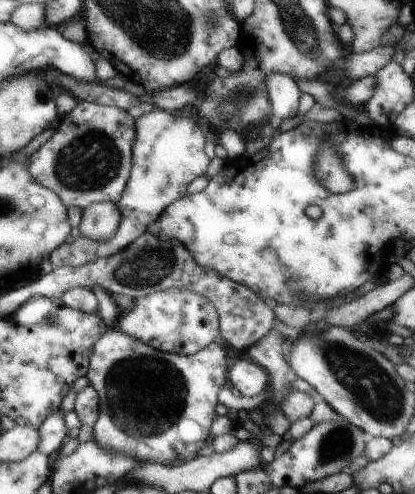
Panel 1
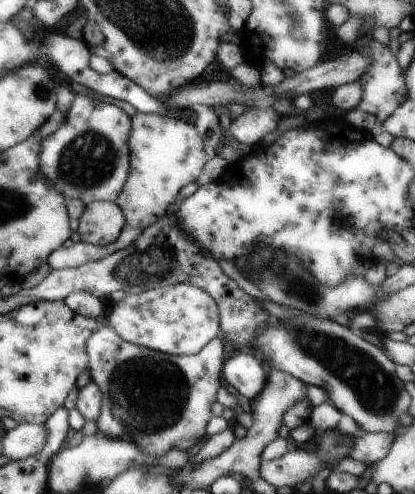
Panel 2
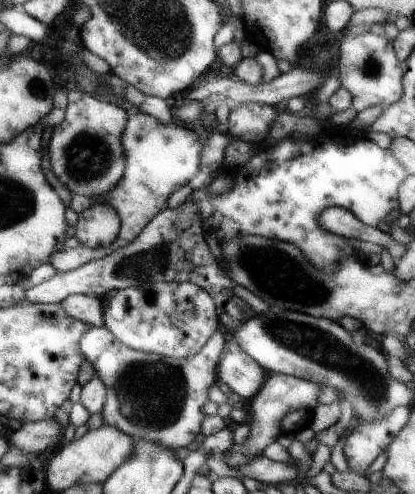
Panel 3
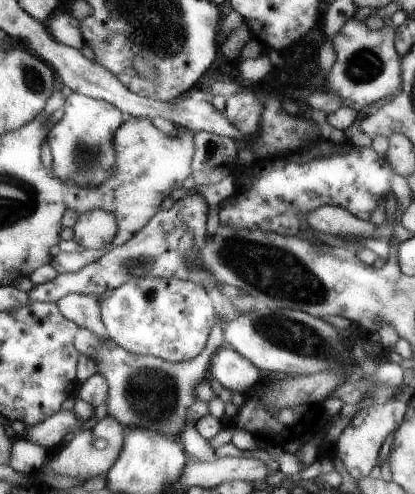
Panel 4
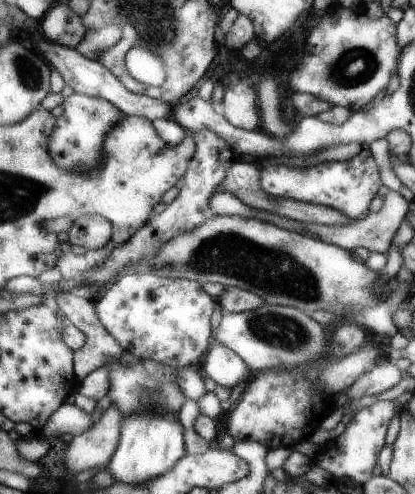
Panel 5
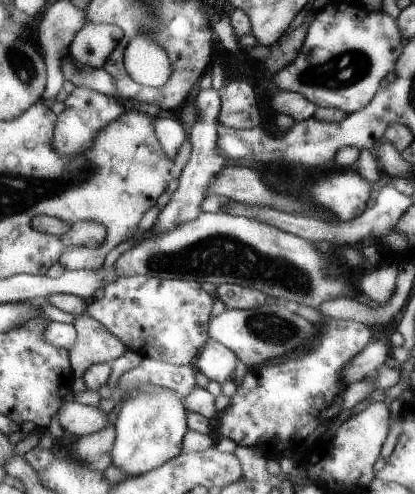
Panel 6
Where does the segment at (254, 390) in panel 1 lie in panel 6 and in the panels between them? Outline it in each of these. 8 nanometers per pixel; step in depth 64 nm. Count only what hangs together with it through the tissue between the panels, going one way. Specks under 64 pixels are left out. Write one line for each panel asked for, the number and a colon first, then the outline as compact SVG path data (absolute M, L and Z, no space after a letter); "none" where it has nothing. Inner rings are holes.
2: M241 350L237 356L227 360L223 380L229 388L235 388L241 396L249 398L249 402L255 402L265 388L265 370L251 350Z
3: M227 352L219 364L219 380L227 384L227 390L237 392L239 396L247 398L249 402L257 394L257 390L263 386L263 370L257 364L255 358L251 358L247 352L231 354Z
4: M221 348L219 354L213 358L211 378L221 382L221 386L231 392L245 392L249 396L249 390L257 386L261 374L253 360L249 360L241 352Z
5: M211 340L211 346L205 354L205 362L201 364L201 374L223 388L235 388L241 382L249 382L251 368L237 352L217 340Z
6: M213 338L207 340L205 348L199 352L195 360L195 368L211 382L219 382L219 384L227 380L233 382L237 366L239 366L237 354Z

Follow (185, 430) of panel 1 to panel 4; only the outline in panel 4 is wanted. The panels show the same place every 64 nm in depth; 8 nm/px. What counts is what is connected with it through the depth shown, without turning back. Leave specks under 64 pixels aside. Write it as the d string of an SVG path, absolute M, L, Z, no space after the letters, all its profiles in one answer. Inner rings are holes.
M223 320L211 332L209 346L191 362L175 364L157 356L139 356L123 348L115 340L107 340L107 344L91 330L79 330L75 336L75 344L81 350L81 356L91 356L99 362L99 374L109 380L109 400L107 400L107 416L121 422L125 428L141 428L151 432L161 432L167 436L181 438L187 424L187 410L195 404L199 384L211 378L213 358L219 354L221 344L225 344L225 326Z

